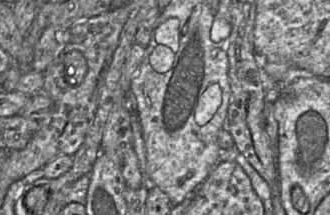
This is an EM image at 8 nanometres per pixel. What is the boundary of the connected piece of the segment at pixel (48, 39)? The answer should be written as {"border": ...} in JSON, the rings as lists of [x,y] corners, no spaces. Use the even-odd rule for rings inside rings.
{"border":[[[59,25],[46,27],[33,50],[29,69],[44,72],[69,40],[69,30]]]}

